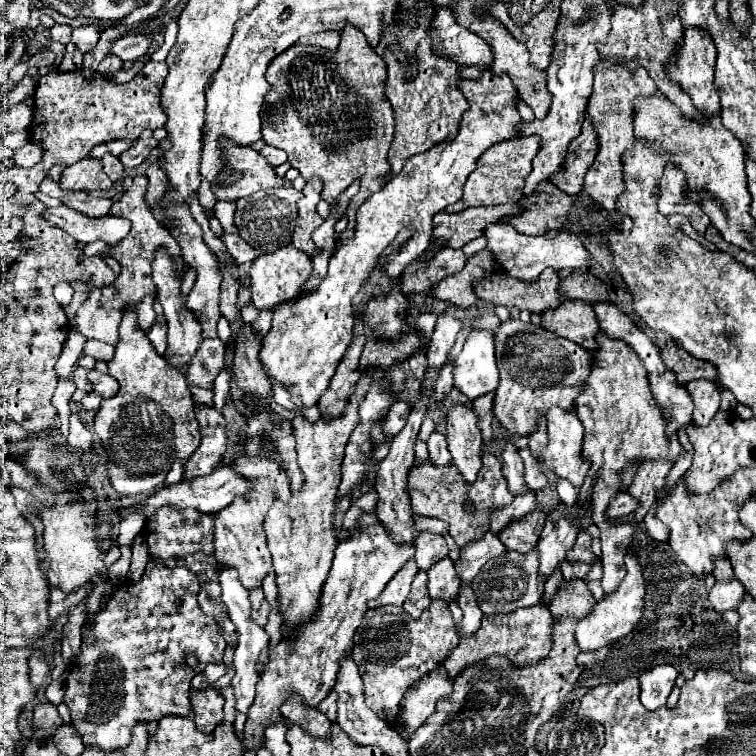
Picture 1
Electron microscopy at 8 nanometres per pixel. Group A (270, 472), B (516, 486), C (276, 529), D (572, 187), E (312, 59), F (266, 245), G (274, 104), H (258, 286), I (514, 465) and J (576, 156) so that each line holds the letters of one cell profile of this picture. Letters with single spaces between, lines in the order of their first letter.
A
B I
C
D J
E G
F
H

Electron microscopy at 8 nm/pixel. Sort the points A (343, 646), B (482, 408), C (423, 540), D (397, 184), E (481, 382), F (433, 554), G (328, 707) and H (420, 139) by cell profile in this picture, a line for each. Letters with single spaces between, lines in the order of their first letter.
A
B
C F
D
E
G
H

